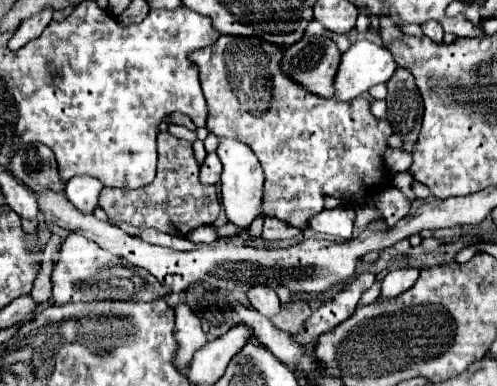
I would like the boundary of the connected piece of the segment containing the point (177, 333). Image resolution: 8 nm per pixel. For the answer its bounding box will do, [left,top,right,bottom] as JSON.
[174,304,206,370]

